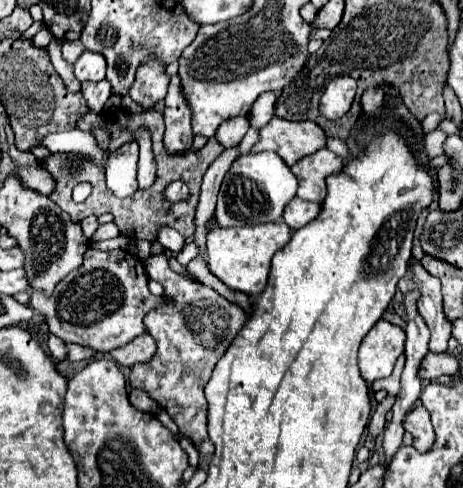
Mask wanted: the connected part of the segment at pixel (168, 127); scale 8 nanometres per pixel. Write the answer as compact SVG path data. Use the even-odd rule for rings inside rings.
M175 74L171 76L169 92L165 96L165 146L171 154L185 152L193 144L193 130L191 130L191 106L183 96L181 78Z

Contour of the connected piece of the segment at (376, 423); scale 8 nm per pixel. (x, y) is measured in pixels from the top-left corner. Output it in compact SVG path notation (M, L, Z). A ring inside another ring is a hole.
M387 396L381 404L379 404L379 408L375 410L375 414L371 416L371 422L369 422L369 438L373 440L373 438L377 438L381 432L383 432L383 428L385 428L385 414L387 414L387 410L391 410L391 404L395 402L395 396Z

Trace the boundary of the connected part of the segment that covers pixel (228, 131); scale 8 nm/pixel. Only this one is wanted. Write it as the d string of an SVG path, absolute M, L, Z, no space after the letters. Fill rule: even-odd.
M235 116L231 120L225 120L219 126L219 132L215 134L215 138L225 148L231 148L231 146L237 146L243 140L243 136L247 134L249 128L251 128L251 124L249 124L249 118L247 116Z

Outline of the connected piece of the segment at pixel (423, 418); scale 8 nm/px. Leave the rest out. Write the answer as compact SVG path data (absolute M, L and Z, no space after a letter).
M415 404L415 408L405 416L403 428L413 434L413 446L417 452L429 452L431 446L435 444L435 430L431 424L429 412L421 406Z

